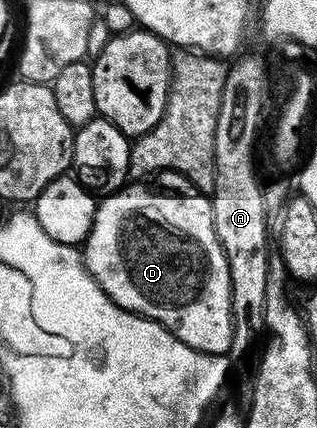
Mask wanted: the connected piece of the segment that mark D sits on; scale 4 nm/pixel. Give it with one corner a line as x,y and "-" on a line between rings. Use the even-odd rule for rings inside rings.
137,187
134,191
122,189
113,194
104,196
98,202
97,212
93,218
93,224
89,230
89,236
83,244
83,260
90,277
98,283
107,293
112,303
117,303
125,311
131,311
134,315
143,315
146,319
154,319
160,327
167,328
176,339
183,341
191,349
202,351
208,355
225,355
233,340
233,318
231,317
231,277
227,257
219,245
219,237
215,237
215,225
213,224
213,204
210,196
205,193
189,193
193,195
160,195
159,192
144,191
-
117,231
121,231
121,255
117,255

